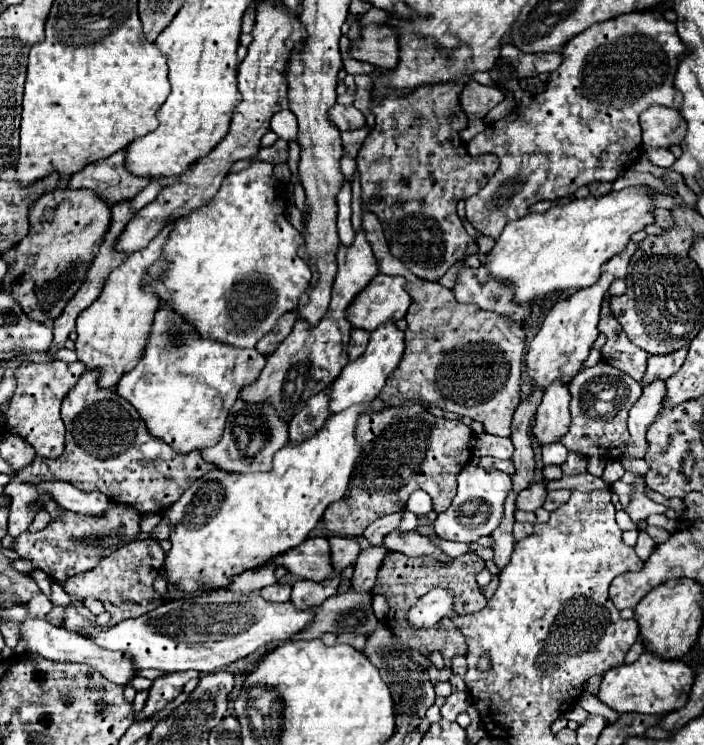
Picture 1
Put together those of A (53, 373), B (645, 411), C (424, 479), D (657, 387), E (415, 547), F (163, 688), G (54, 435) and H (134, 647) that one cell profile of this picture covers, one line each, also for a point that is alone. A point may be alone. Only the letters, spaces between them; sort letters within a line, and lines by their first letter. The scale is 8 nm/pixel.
A G
B D
C
E
F
H

